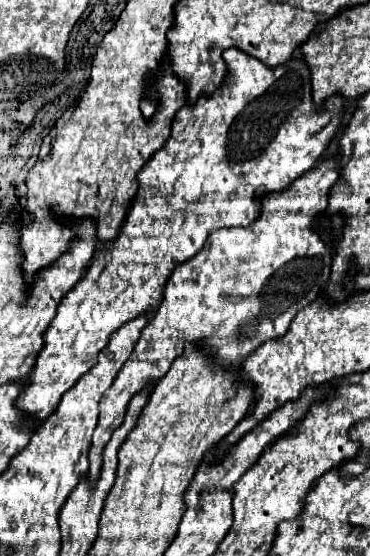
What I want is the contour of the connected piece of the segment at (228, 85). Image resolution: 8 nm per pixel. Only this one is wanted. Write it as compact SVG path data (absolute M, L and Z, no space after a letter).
M225 49L223 53L223 59L225 59L225 65L227 65L227 75L225 75L225 81L209 95L203 93L203 97L199 97L195 103L189 103L185 107L181 107L175 117L173 117L173 125L171 125L171 135L167 139L167 143L143 165L143 169L137 173L137 183L139 183L139 189L137 189L137 195L133 197L129 209L127 209L127 215L125 215L125 221L119 229L119 235L117 239L113 241L105 241L103 245L99 245L99 249L95 251L93 255L93 261L85 273L85 277L61 299L61 305L57 309L57 315L55 319L51 321L47 333L45 333L45 345L37 357L37 363L35 363L35 369L31 371L29 375L29 383L25 387L25 391L21 393L21 397L17 399L17 407L21 411L25 411L27 415L31 415L33 419L37 421L43 421L47 419L55 407L59 405L61 401L61 395L71 389L77 379L87 373L91 367L97 365L97 355L99 351L109 343L109 337L113 331L117 331L121 325L125 325L127 321L139 317L141 313L151 313L159 307L159 301L163 297L163 287L171 275L171 271L175 269L177 263L183 263L187 259L191 259L195 253L201 251L205 239L209 237L211 231L215 229L223 229L223 227L245 227L249 225L257 215L259 215L259 209L261 209L261 199L263 195L271 193L271 191L283 191L291 181L295 181L299 175L303 175L305 171L309 171L317 159L323 155L323 151L327 149L329 141L333 139L333 135L337 133L341 121L343 121L343 97L339 95L331 95L327 97L321 105L315 105L313 101L313 95L311 95L311 69L309 65L303 61L301 55L293 55L287 63L283 65L277 65L277 67L269 67L269 65L263 65L257 57L251 57L249 53L241 51L241 49Z

